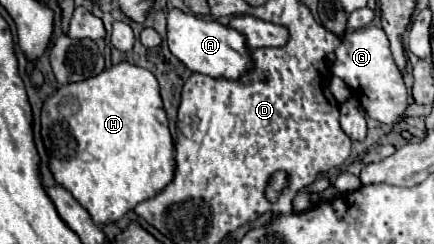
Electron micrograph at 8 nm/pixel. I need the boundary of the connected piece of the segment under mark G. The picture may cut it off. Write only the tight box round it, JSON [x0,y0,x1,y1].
[333,25,409,125]

